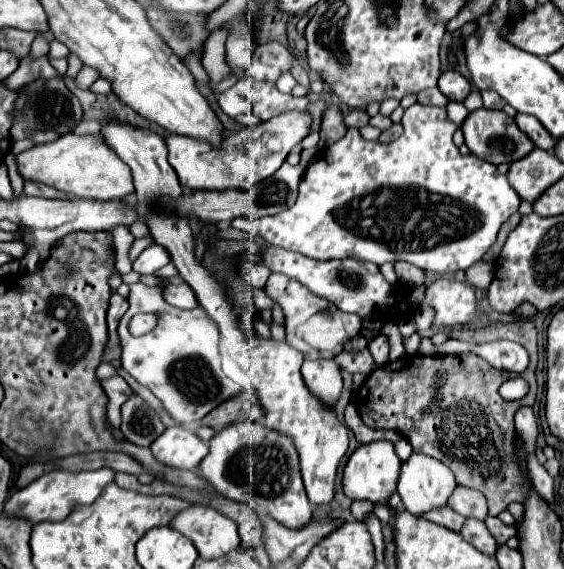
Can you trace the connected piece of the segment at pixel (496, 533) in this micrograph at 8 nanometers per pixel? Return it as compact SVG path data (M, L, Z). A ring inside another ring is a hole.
M488 516L488 518L484 520L484 524L486 524L486 528L490 530L490 534L492 534L498 542L506 542L510 536L516 536L514 526L506 526L506 524L502 524L500 518L492 518L492 516Z

